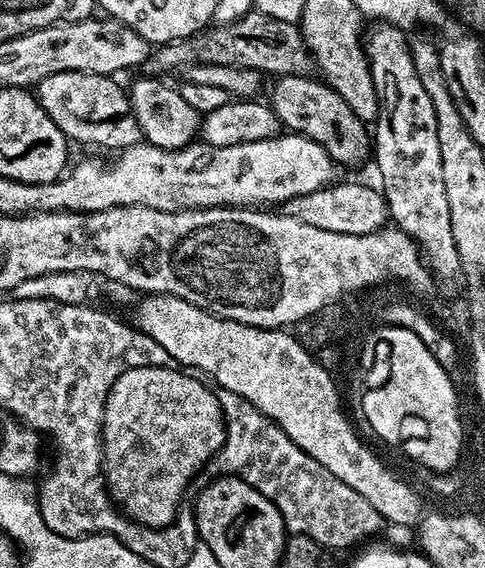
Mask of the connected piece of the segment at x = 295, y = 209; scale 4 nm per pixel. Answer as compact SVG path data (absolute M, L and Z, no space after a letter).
M339 182L322 187L318 192L308 192L306 196L294 196L286 204L286 212L302 224L322 228L326 232L342 232L346 236L366 236L385 229L389 221L388 204L383 193L364 182Z

